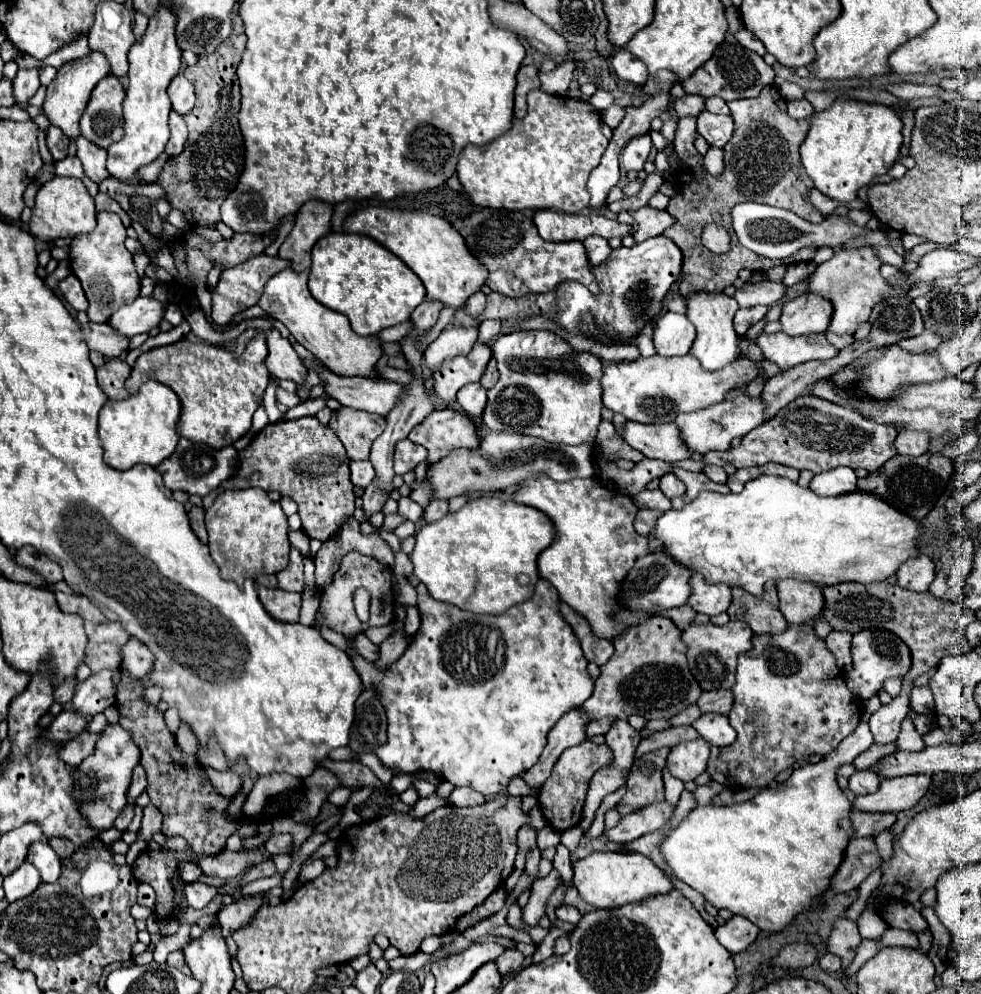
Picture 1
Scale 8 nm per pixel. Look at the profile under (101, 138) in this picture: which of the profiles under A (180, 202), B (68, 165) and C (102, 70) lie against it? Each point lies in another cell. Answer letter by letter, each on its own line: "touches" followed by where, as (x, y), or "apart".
A: apart
B: apart
C: touches (87, 102)

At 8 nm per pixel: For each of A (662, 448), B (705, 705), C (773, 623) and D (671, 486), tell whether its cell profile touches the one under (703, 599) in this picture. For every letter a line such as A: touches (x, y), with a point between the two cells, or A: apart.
A: apart
B: apart
C: touches (731, 598)
D: apart

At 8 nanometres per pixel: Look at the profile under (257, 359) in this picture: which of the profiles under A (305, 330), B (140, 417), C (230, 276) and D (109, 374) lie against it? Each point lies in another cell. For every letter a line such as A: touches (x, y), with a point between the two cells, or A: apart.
A: apart
B: touches (172, 391)
C: apart
D: touches (125, 382)

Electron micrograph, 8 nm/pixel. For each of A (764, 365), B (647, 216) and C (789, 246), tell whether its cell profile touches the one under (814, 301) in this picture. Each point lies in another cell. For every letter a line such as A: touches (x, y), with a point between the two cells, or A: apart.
A: apart
B: apart
C: apart

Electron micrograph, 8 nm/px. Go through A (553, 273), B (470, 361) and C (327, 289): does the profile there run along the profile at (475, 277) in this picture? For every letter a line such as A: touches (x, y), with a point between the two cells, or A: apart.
A: touches (470, 250)
B: apart
C: touches (394, 255)

